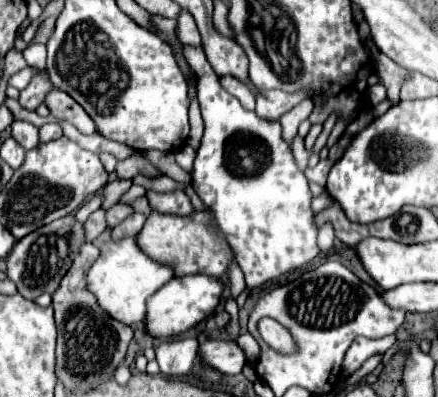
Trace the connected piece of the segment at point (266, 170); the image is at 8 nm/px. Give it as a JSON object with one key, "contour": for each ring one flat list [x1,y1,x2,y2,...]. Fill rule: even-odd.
{"contour":[[183,44,183,54,199,80,199,108,205,122,205,134,201,140,201,148,197,150,191,184,205,206,215,214,215,220,225,240,229,242,235,260,245,274,247,290,237,298,237,302,243,304,249,290,311,262,319,254,317,228,313,222,315,212,311,210,313,196,305,174,295,166,291,148,281,138,279,122,267,122,259,118,255,112,245,110,239,100,235,100,235,96,225,92,219,84,219,76,203,58,201,48,187,48,187,44]]}

